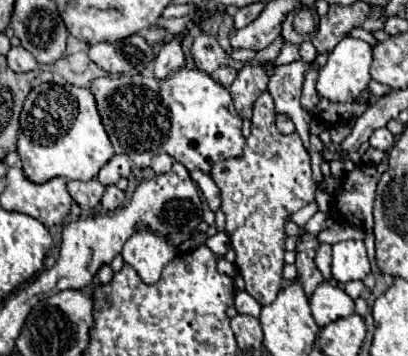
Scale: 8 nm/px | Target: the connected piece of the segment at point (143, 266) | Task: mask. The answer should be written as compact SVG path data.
M143 229L125 243L121 257L123 257L123 263L131 265L137 271L143 283L155 285L161 277L163 267L177 255L175 249L185 239L187 237L183 233L177 233L177 237L173 237L173 243L167 243L165 239Z

